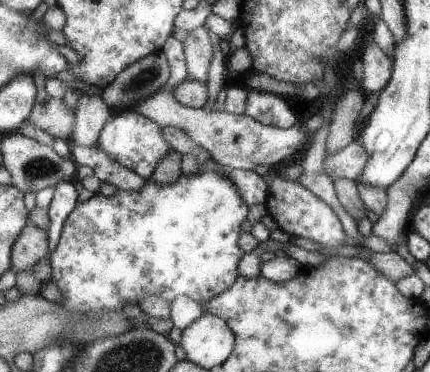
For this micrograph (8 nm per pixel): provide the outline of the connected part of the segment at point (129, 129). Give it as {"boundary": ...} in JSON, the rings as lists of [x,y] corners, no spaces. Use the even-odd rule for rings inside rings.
{"boundary":[[[135,109],[120,110],[104,126],[99,137],[99,146],[119,164],[149,180],[157,171],[162,159],[174,151],[168,141],[164,139],[162,128],[163,126],[159,123],[152,121]]]}

